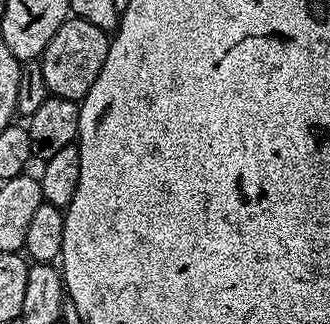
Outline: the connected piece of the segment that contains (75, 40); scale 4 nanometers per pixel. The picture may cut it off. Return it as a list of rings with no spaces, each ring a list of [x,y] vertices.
[[[68,16],[67,21],[57,27],[57,35],[49,39],[49,47],[45,47],[41,58],[48,94],[82,102],[97,75],[101,75],[101,63],[105,63],[108,44],[108,34],[101,27],[93,27],[93,23],[85,23],[80,17]]]

